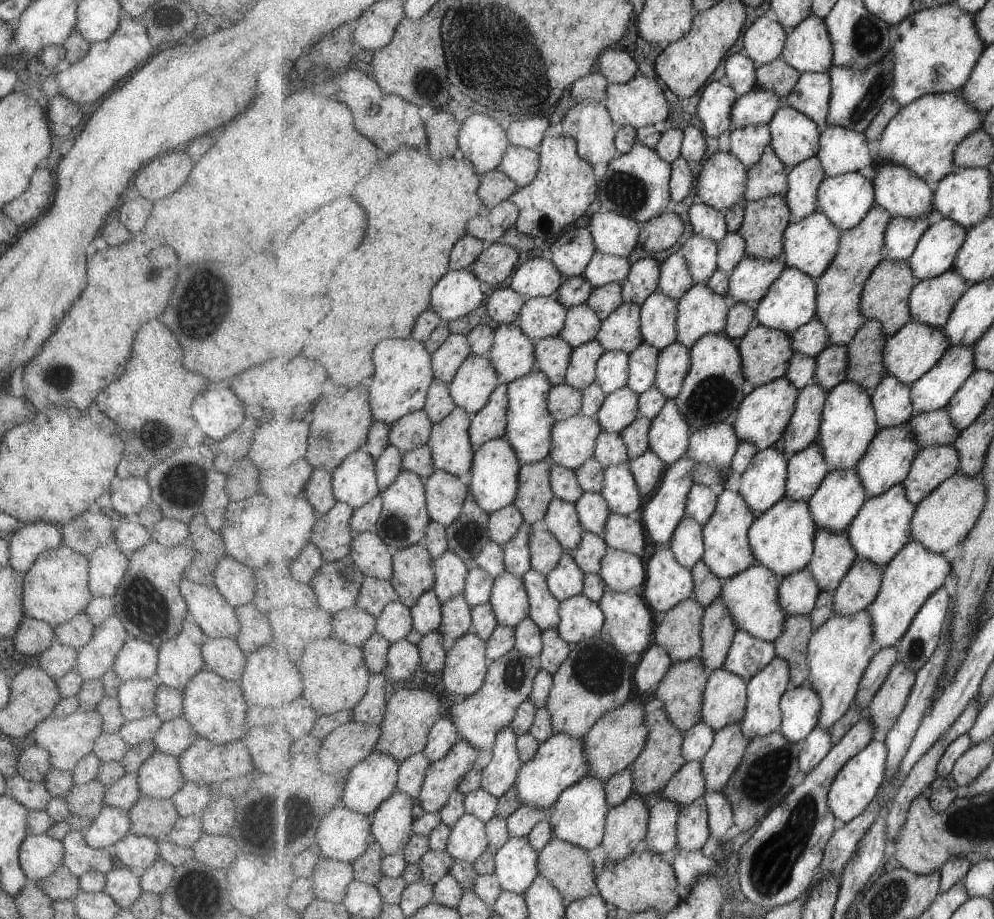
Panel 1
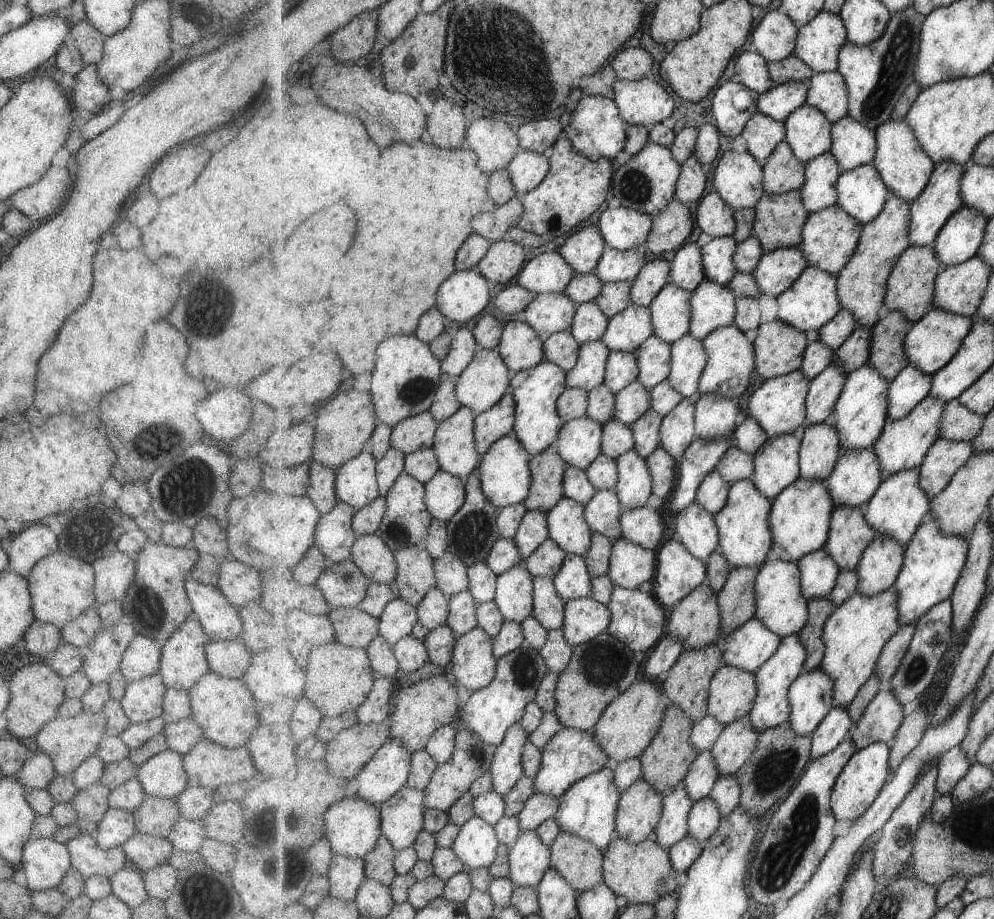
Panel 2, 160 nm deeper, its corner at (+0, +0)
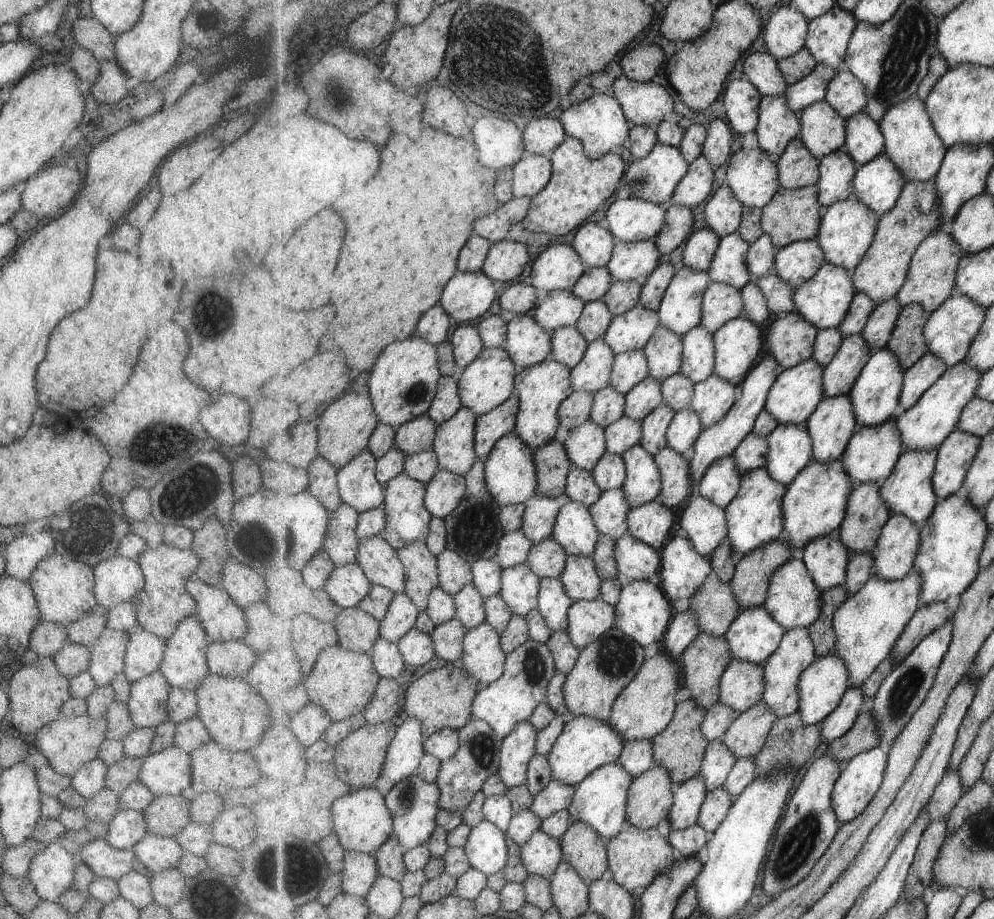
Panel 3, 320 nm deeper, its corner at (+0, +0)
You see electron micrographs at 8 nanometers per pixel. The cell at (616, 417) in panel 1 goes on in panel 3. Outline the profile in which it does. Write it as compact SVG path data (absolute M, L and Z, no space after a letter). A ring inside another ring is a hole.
M651 374L637 384L626 394L626 415L636 421L642 421L656 408L665 405L662 384L663 382Z

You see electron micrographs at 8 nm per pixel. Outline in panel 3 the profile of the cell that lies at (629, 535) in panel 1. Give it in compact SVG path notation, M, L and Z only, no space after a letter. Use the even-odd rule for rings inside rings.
M653 501L640 507L632 507L628 522L629 532L656 549L662 549L675 526L675 514L664 504Z

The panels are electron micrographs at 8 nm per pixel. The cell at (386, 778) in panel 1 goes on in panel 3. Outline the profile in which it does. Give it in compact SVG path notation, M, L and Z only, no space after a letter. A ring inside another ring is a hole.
M407 718L398 727L396 739L388 750L382 776L392 786L418 772L426 750L424 722L421 719Z

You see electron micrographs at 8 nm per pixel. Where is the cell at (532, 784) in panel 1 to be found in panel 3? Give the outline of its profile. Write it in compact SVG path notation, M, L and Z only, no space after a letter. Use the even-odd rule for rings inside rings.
M585 715L569 718L549 754L554 779L577 786L607 763L616 763L624 752L624 736L609 721Z

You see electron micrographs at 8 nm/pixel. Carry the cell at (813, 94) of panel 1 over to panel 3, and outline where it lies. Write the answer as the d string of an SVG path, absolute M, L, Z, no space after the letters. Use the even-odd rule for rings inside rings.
M841 70L829 84L825 100L848 120L868 108L868 88L850 70Z

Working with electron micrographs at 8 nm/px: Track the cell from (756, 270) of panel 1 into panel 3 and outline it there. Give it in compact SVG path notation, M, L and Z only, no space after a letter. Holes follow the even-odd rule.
M819 239L797 241L778 251L775 273L797 289L824 266L826 256Z

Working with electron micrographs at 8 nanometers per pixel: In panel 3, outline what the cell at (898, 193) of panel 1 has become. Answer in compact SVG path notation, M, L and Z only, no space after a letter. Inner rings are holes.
M917 94L888 108L880 120L886 140L886 152L902 170L909 181L926 181L940 171L949 147L933 124L928 104Z

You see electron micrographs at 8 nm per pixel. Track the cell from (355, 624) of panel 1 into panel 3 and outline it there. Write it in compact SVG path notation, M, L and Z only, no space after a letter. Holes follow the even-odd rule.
M347 607L338 618L339 645L350 651L371 653L381 638L381 621L362 608Z

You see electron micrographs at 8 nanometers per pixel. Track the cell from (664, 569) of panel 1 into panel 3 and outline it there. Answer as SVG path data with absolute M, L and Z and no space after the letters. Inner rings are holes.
M676 536L669 544L666 544L662 548L662 559L664 560L664 567L661 568L661 578L659 578L658 583L671 602L681 600L681 598L691 600L714 571L712 558L702 555L693 544L693 541L687 537Z

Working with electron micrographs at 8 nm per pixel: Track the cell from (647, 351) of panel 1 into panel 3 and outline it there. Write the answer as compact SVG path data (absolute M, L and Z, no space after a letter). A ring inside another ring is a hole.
M661 325L645 345L644 351L650 364L651 375L661 382L682 369L684 340L673 329Z

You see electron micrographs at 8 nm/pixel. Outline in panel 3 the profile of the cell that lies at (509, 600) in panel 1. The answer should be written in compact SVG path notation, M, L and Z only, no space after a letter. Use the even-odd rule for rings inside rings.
M527 563L504 569L500 595L515 615L526 617L538 608L541 579Z

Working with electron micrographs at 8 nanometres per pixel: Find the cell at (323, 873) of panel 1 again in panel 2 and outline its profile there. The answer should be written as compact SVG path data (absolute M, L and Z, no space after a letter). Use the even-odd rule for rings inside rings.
M335 855L328 872L330 894L348 901L355 901L359 887L368 878L366 862L362 858Z

